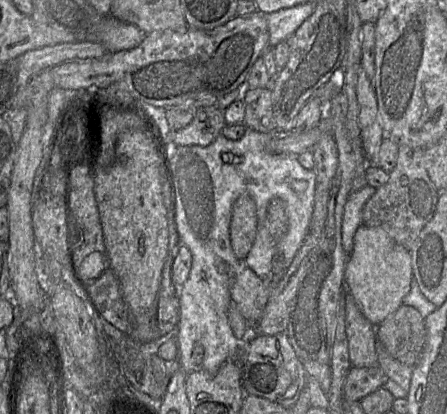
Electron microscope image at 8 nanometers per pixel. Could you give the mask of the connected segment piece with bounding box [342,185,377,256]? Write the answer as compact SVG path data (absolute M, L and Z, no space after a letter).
M366 185L356 192L351 192L345 205L342 220L342 245L349 256L353 250L354 234L362 225L362 209L375 194L376 188Z

